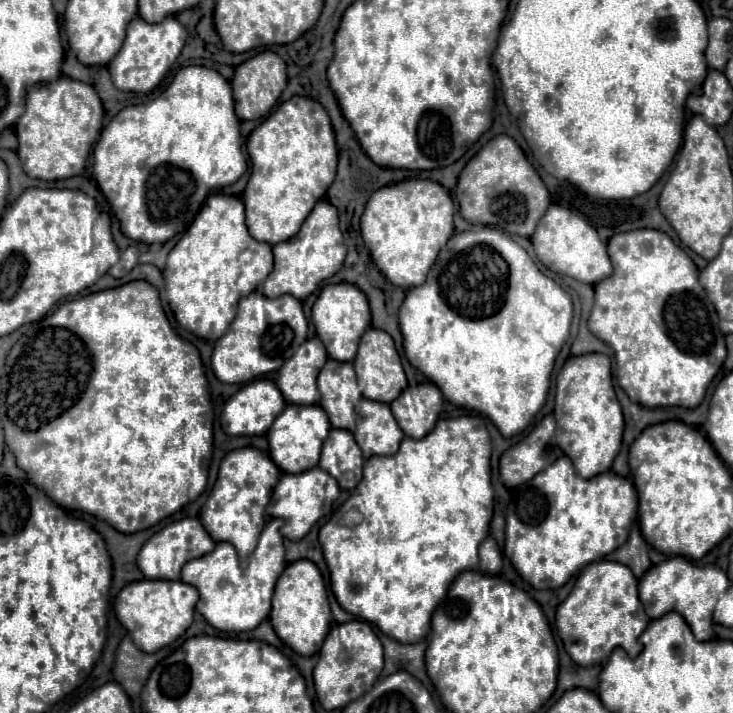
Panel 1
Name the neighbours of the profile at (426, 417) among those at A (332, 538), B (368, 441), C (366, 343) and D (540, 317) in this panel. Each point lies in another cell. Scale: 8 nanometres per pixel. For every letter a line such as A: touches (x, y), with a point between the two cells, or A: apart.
A: touches (426, 434)
B: touches (396, 420)
C: touches (398, 396)
D: touches (439, 389)

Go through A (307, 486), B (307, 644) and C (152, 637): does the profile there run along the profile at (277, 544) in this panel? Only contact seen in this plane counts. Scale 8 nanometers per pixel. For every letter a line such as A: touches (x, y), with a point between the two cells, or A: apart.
A: touches (281, 527)
B: touches (274, 590)
C: touches (195, 588)

